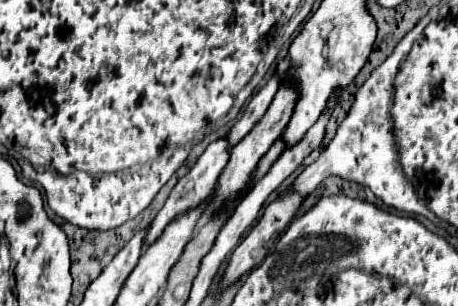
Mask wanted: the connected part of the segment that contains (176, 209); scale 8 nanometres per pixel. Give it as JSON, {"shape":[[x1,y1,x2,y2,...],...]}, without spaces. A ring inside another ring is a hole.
{"shape":[[227,136,217,138,215,142,211,142,211,144,207,146,207,150,197,158,195,166,193,166,193,168,177,182,177,186,171,190,171,194,169,194,165,206,159,210,159,214,157,214,155,220,151,222,151,226,149,226,149,230,147,230,145,246,151,244,151,242,155,242,155,240,161,236,163,228,165,228,177,214,181,214,181,212,185,212,185,210,189,210,189,208,199,206,199,204,213,192,213,188,215,188,215,184,217,184,221,172,225,170,227,162,229,162,229,148,231,148,231,146,229,146,229,142,227,142]]}

